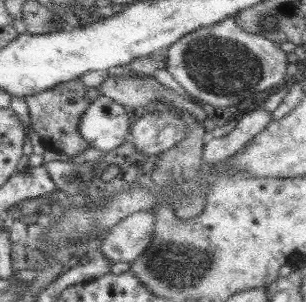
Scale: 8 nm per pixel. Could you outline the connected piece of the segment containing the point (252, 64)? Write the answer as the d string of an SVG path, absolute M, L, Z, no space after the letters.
M236 17L218 21L217 24L197 29L197 32L187 34L177 41L177 44L165 51L167 71L172 77L192 96L199 104L208 104L219 110L237 106L240 103L250 101L257 93L267 91L284 80L285 65L287 60L285 53L277 49L277 46L262 37L260 34L251 34L241 30L235 20Z

